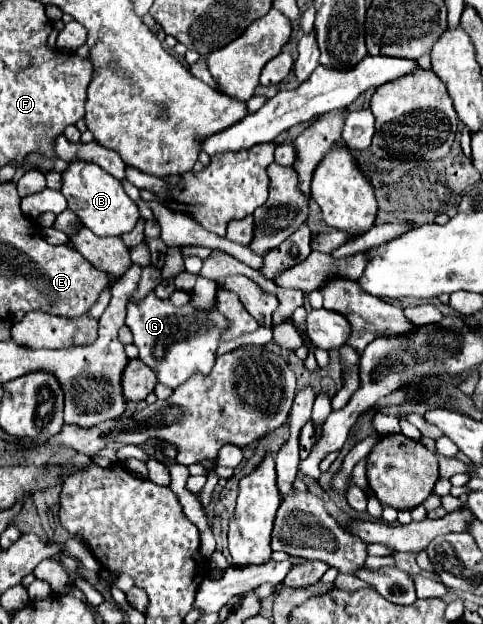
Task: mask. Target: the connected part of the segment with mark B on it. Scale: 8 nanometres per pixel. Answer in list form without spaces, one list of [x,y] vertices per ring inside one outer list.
[[[85,161],[69,163],[69,169],[63,173],[63,187],[61,193],[65,195],[69,209],[81,217],[85,227],[89,227],[99,237],[119,237],[129,233],[139,221],[139,209],[133,199],[121,187],[121,181],[105,173],[101,167]]]

